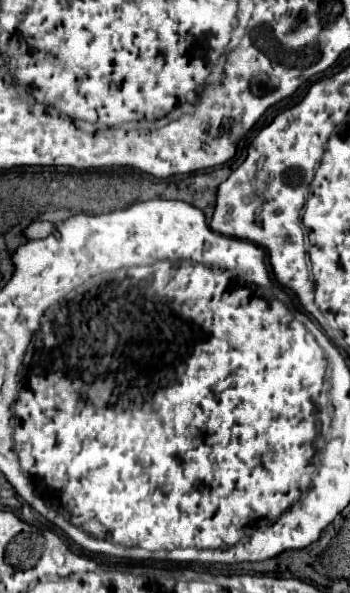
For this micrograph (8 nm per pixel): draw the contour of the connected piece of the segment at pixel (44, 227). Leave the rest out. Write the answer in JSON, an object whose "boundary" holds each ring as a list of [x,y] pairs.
{"boundary":[[[36,221],[36,223],[30,223],[22,233],[26,239],[44,239],[50,233],[54,233],[54,225],[46,221]]]}

